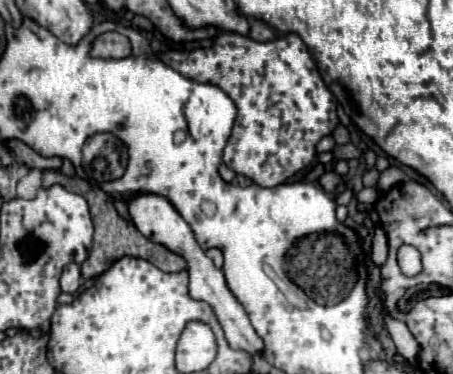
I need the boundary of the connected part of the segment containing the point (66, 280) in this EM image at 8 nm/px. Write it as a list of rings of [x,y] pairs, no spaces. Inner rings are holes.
[[[68,264],[62,272],[62,278],[60,278],[60,286],[62,286],[62,292],[70,292],[74,294],[78,288],[80,288],[80,266],[78,264]]]

